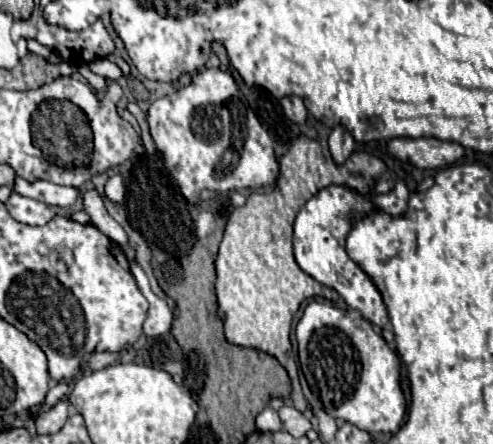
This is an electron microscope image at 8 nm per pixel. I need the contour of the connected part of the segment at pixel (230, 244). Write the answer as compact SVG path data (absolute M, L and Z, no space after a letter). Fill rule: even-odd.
M252 194L244 206L234 208L228 216L216 256L218 316L224 322L224 334L230 344L262 350L272 354L284 368L290 368L286 370L291 380L291 399L294 406L304 412L308 402L302 392L296 362L290 358L290 324L306 298L332 298L332 294L300 270L292 256L292 242L284 238L284 230L272 226L272 212L264 196L260 202L260 198Z

